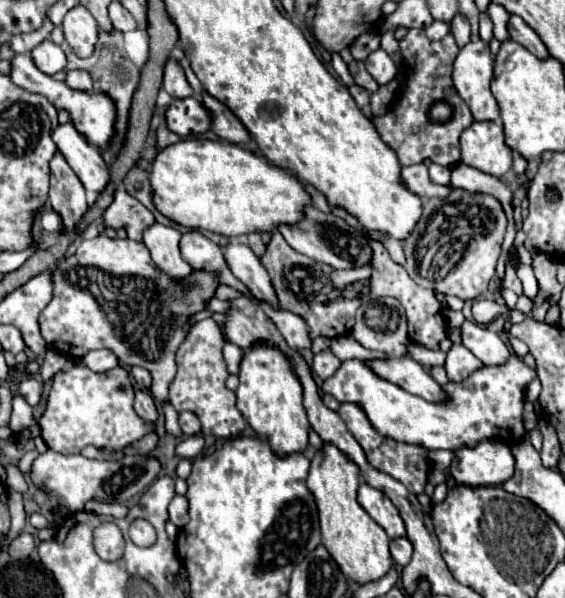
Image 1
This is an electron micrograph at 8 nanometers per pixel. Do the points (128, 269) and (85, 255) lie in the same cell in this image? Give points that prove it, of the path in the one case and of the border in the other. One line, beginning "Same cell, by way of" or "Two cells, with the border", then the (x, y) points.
Same cell, by way of (107, 260)

